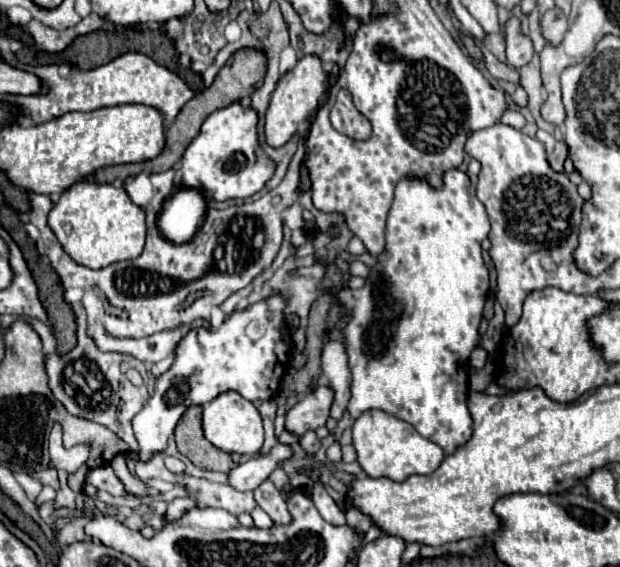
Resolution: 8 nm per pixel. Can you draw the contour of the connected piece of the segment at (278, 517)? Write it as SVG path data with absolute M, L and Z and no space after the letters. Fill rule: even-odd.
M264 481L256 491L254 491L254 499L258 503L258 507L262 507L270 519L274 523L280 523L280 525L286 525L290 523L290 513L286 509L286 501L282 499L280 491L270 483L270 481Z

